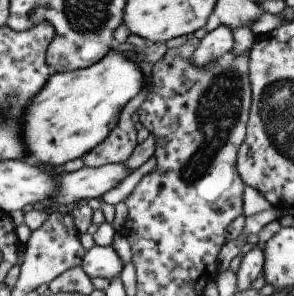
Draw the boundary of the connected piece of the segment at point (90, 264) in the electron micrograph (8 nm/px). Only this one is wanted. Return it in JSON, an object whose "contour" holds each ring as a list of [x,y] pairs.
{"contour":[[[94,245],[94,247],[85,250],[79,266],[89,279],[111,280],[113,277],[118,277],[122,270],[121,261],[110,246]]]}

